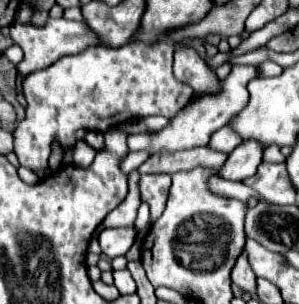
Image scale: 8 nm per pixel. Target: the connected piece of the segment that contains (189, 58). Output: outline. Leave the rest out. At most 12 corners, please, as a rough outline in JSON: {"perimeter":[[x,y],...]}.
{"perimeter":[[189,45],[175,49],[173,73],[197,93],[215,93],[217,75]]}

